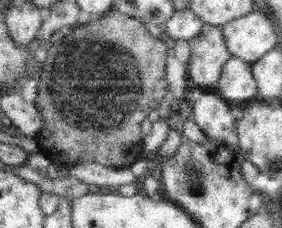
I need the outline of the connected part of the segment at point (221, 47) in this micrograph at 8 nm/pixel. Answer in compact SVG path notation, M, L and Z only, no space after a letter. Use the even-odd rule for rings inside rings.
M205 23L202 32L189 42L193 49L192 62L188 66L189 78L196 86L196 94L214 90L223 78L226 64L233 57L223 28Z

